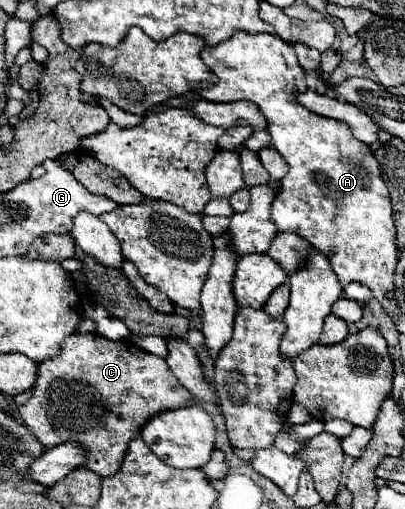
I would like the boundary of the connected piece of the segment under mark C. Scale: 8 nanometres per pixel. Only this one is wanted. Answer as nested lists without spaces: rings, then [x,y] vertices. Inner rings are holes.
[[[70,334],[60,344],[56,358],[46,358],[38,364],[38,380],[32,388],[32,398],[20,406],[20,418],[42,442],[44,448],[52,448],[64,442],[80,442],[88,448],[88,470],[102,478],[120,470],[128,442],[140,434],[142,426],[156,414],[166,410],[184,408],[190,404],[188,390],[172,374],[166,360],[144,352],[130,340],[114,342],[98,334]]]

